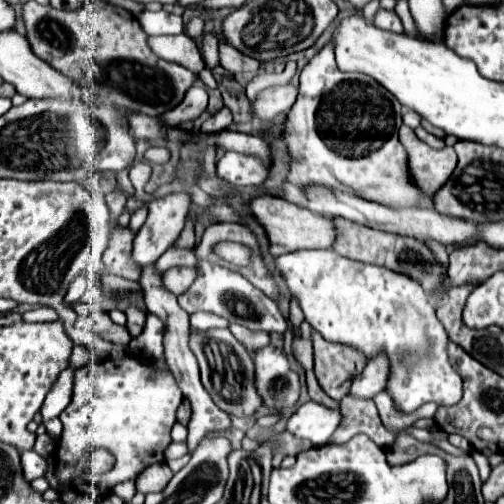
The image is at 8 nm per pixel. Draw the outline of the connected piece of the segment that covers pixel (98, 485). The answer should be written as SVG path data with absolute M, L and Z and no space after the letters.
M125 355L121 359L93 361L75 371L73 399L59 415L63 433L55 457L65 463L75 463L79 459L77 455L85 455L89 447L105 447L115 455L115 467L111 471L83 477L95 487L91 489L93 497L105 497L117 483L135 479L145 467L163 461L163 451L171 443L169 433L177 421L175 413L183 401L183 393L165 357L161 357L161 361L165 369L141 361L137 355Z

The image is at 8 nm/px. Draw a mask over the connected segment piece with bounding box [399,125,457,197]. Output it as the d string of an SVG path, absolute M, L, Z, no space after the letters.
M401 125L399 141L409 155L411 179L415 179L425 195L433 197L449 181L449 175L457 167L457 155L453 147L431 149L429 145L419 141L413 129L409 129L407 125Z

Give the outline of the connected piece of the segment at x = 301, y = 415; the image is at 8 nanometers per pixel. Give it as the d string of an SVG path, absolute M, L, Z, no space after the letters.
M307 401L287 419L285 431L299 439L309 439L313 445L319 447L331 439L339 421L339 411L327 409L315 401Z

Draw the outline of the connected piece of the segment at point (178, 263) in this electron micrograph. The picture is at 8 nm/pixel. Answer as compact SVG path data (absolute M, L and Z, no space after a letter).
M167 249L155 263L155 271L159 275L165 275L165 271L173 267L193 267L197 271L197 259L193 251L191 249Z

